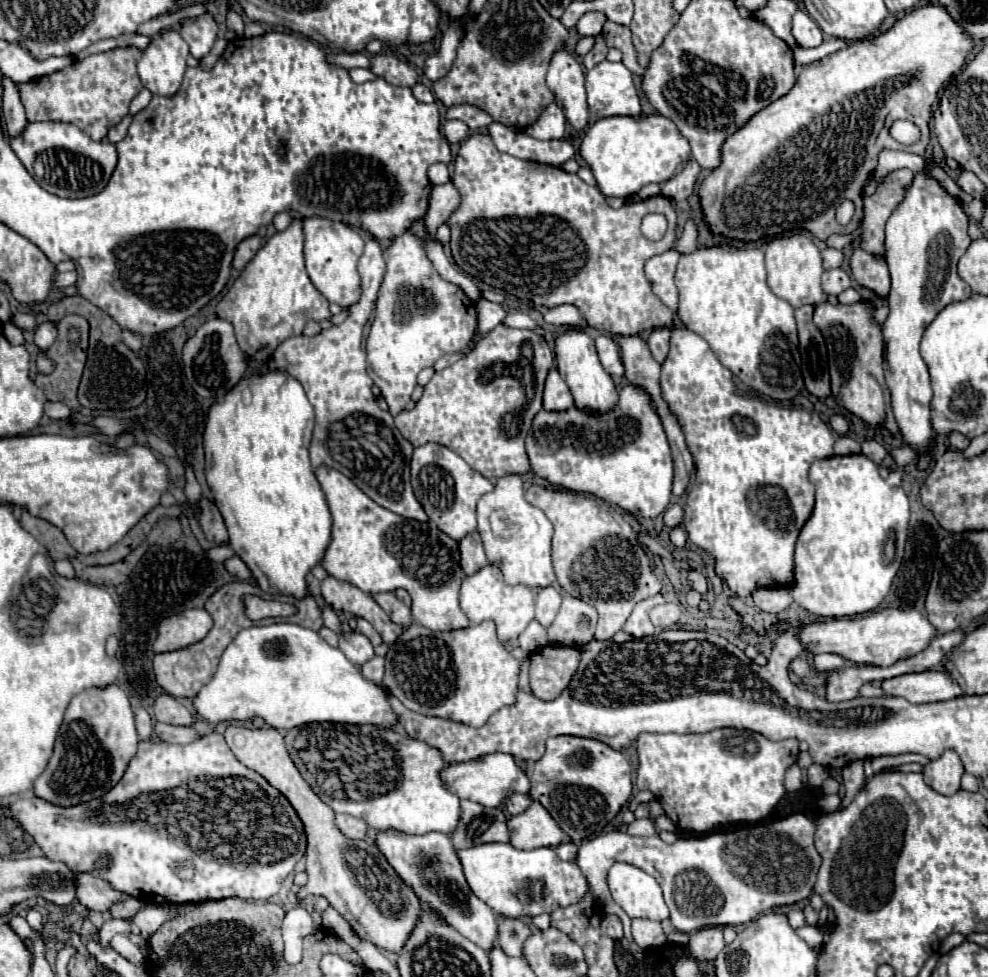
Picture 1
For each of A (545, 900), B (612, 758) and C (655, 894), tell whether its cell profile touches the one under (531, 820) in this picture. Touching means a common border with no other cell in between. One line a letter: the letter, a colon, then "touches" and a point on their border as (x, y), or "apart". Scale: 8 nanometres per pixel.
A: touches (530, 849)
B: touches (551, 817)
C: apart

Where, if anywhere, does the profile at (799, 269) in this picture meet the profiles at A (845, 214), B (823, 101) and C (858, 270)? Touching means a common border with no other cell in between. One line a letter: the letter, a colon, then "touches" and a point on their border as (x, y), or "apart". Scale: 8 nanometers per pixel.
A: apart
B: touches (807, 233)
C: apart

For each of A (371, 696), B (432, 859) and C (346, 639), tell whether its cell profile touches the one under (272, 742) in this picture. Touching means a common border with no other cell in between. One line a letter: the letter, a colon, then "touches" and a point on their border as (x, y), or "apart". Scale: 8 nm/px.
A: touches (238, 721)
B: touches (397, 873)
C: apart

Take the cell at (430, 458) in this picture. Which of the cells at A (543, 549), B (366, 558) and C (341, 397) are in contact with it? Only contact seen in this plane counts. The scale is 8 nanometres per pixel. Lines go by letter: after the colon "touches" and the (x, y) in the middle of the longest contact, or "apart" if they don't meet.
A: touches (478, 501)
B: touches (442, 531)
C: touches (412, 487)

